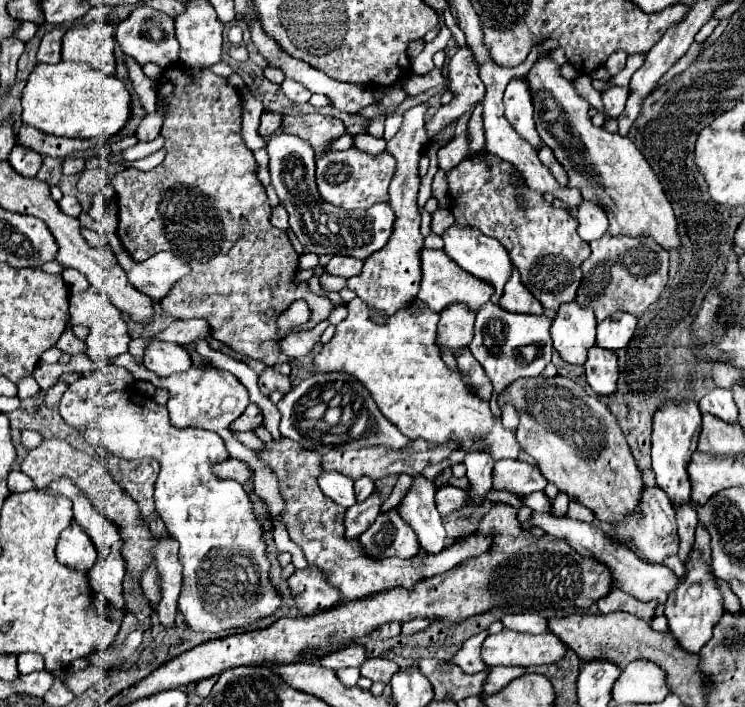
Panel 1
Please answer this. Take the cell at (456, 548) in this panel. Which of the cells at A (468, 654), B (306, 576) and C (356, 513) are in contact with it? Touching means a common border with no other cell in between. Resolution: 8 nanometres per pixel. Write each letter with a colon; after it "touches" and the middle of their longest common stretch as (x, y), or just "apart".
A: apart
B: touches (327, 579)
C: touches (344, 528)

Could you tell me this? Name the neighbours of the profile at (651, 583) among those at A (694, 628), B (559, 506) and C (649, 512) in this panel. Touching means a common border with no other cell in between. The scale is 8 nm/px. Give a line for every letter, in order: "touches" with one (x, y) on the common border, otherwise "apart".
A: touches (671, 591)
B: touches (556, 516)
C: touches (653, 563)

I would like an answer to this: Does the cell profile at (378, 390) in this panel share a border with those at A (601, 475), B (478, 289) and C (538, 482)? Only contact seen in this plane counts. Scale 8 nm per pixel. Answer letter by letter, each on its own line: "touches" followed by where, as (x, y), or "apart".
A: touches (517, 440)
B: touches (427, 305)
C: touches (507, 458)

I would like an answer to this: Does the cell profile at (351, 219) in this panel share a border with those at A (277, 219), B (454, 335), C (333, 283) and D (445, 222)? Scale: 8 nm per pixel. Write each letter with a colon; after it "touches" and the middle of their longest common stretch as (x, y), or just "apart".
A: touches (287, 215)
B: apart
C: apart
D: apart

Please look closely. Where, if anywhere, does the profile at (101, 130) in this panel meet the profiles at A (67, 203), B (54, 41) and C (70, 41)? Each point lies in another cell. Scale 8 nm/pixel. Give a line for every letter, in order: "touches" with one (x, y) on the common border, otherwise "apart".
A: apart
B: touches (49, 63)
C: touches (89, 65)

